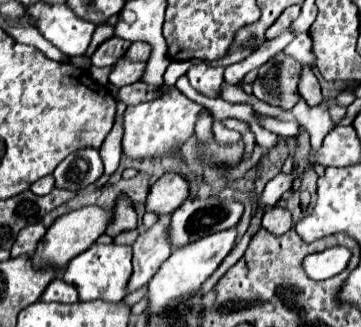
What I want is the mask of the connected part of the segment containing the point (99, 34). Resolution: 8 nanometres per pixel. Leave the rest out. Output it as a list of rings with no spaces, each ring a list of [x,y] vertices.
[[[102,24],[96,27],[90,45],[87,49],[87,52],[85,53],[85,56],[88,58],[89,62],[91,61],[90,57],[92,56],[93,52],[97,48],[96,46],[100,45],[105,40],[113,36],[114,36],[114,26]]]

